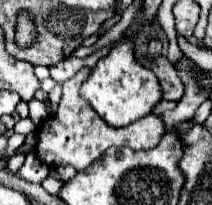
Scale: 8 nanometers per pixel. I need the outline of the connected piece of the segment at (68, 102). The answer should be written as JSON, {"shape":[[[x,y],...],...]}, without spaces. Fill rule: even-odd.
{"shape":[[[82,67],[72,79],[62,83],[62,99],[58,107],[58,115],[48,115],[48,119],[38,127],[38,145],[36,155],[46,163],[54,167],[72,165],[74,169],[86,169],[94,159],[100,159],[108,147],[132,147],[132,149],[150,149],[158,147],[162,141],[162,135],[166,133],[164,121],[156,115],[146,115],[146,119],[138,119],[138,123],[130,123],[130,127],[114,129],[108,123],[102,123],[98,115],[94,115],[94,109],[80,97],[78,89],[82,81],[90,75],[90,67]]]}

